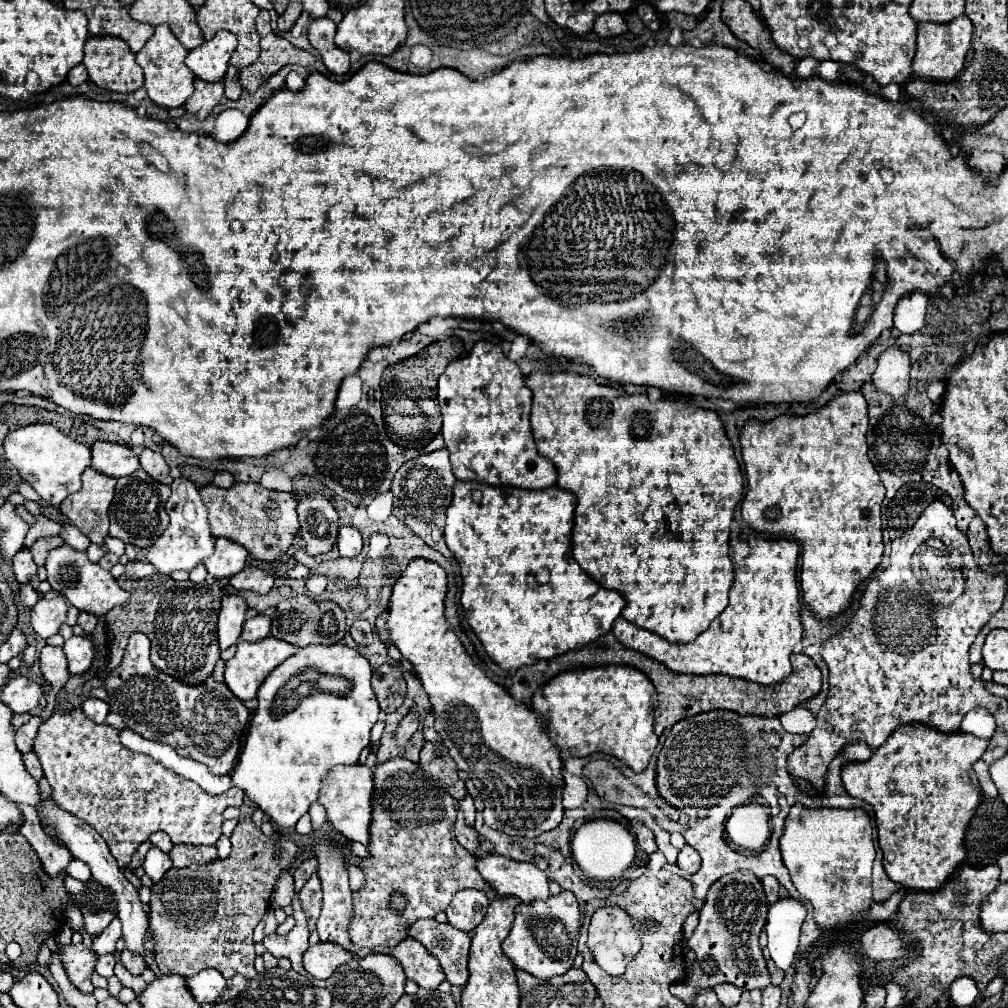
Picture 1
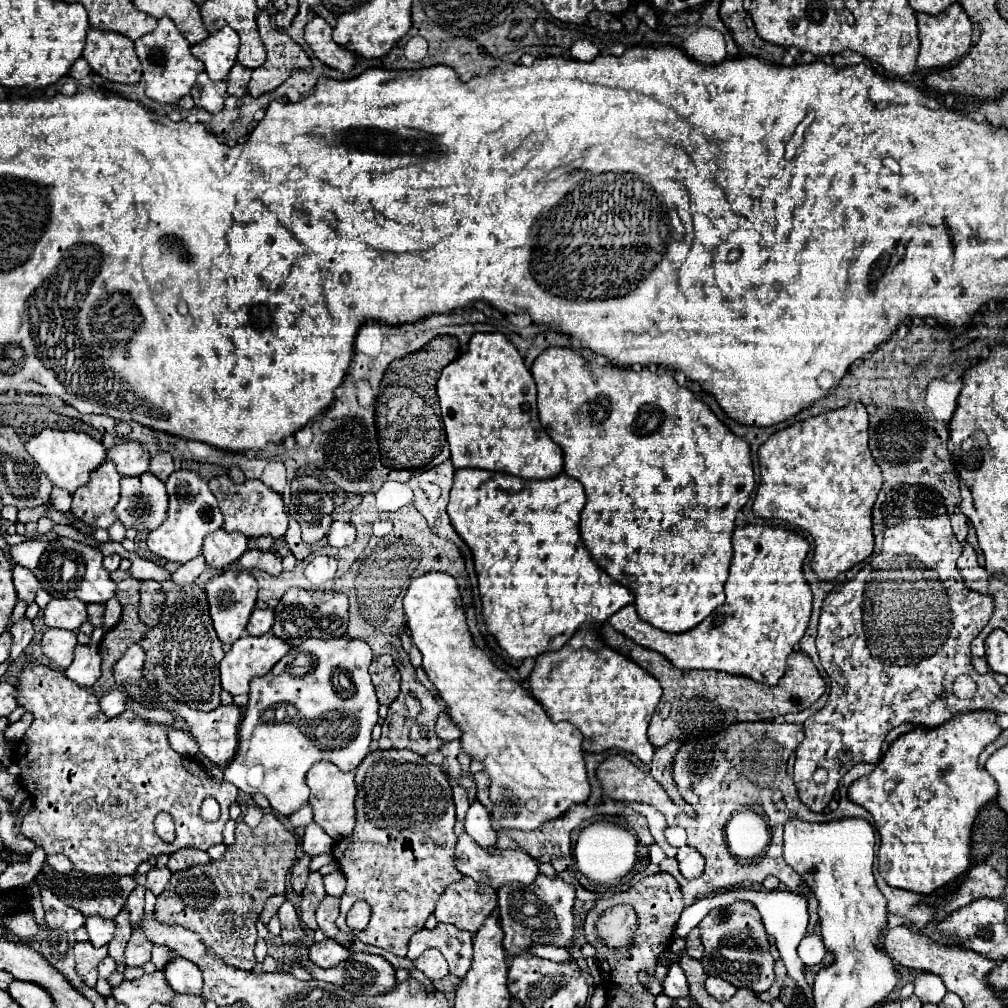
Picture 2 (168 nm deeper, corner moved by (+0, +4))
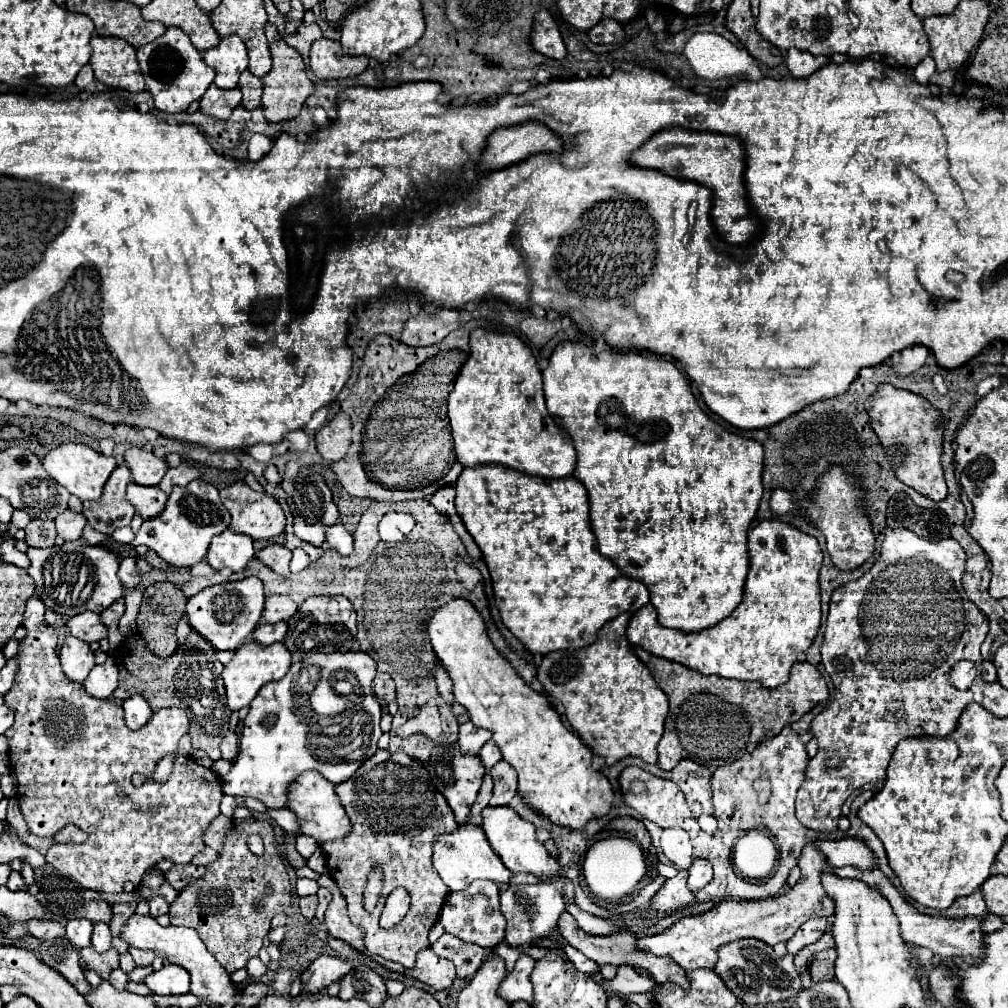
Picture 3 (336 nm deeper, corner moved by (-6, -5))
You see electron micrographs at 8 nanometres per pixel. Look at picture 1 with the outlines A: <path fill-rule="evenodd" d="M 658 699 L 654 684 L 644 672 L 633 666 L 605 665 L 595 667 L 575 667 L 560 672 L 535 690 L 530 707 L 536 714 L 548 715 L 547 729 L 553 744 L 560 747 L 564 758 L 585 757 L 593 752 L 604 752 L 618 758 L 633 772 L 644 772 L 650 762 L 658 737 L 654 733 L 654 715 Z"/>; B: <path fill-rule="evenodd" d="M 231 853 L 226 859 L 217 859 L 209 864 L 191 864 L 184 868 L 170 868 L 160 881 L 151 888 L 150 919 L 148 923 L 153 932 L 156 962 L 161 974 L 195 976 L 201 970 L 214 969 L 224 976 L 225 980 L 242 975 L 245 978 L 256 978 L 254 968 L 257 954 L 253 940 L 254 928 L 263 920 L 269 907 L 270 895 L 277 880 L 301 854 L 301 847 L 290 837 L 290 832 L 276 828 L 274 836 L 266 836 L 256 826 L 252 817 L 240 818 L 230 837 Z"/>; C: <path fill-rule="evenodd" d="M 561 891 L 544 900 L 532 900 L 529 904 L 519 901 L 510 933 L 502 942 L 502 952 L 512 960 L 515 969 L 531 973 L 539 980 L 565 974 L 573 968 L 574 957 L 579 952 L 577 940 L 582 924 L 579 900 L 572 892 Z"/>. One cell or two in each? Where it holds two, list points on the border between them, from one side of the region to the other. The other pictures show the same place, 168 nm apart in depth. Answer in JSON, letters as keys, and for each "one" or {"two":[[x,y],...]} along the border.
{"A":"one","B":"one","C":"one"}

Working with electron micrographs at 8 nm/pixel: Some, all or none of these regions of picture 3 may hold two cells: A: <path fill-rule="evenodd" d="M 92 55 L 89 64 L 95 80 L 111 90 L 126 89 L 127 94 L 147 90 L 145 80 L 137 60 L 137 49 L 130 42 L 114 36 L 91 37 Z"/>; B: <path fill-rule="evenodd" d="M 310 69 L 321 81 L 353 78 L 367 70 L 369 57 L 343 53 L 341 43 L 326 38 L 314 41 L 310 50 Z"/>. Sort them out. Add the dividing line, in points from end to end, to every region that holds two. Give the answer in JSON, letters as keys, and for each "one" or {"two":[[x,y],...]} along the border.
{"A":"one","B":"one"}

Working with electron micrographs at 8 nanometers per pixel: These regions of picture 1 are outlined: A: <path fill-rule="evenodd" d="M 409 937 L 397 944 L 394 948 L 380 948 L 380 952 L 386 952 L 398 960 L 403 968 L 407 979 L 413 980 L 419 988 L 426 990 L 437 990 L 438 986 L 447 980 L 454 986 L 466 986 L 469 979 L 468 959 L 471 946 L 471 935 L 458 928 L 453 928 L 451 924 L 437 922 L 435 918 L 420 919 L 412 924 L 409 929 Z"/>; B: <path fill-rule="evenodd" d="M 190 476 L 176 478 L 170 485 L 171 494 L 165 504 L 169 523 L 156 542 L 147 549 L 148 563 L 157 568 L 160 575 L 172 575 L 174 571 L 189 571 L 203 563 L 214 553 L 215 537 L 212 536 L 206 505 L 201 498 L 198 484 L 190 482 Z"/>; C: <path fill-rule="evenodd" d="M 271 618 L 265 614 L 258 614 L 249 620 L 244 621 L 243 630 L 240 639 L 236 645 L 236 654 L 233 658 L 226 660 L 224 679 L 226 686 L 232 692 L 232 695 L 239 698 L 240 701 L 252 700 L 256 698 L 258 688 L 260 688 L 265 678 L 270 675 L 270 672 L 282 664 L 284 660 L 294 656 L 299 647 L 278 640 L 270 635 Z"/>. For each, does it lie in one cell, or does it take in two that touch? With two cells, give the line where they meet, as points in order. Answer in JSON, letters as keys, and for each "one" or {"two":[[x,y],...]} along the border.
{"A":{"two":[[409,937],[419,941],[435,957],[443,969],[446,979]]},"B":"one","C":{"two":[[269,636],[256,641],[240,639]]}}

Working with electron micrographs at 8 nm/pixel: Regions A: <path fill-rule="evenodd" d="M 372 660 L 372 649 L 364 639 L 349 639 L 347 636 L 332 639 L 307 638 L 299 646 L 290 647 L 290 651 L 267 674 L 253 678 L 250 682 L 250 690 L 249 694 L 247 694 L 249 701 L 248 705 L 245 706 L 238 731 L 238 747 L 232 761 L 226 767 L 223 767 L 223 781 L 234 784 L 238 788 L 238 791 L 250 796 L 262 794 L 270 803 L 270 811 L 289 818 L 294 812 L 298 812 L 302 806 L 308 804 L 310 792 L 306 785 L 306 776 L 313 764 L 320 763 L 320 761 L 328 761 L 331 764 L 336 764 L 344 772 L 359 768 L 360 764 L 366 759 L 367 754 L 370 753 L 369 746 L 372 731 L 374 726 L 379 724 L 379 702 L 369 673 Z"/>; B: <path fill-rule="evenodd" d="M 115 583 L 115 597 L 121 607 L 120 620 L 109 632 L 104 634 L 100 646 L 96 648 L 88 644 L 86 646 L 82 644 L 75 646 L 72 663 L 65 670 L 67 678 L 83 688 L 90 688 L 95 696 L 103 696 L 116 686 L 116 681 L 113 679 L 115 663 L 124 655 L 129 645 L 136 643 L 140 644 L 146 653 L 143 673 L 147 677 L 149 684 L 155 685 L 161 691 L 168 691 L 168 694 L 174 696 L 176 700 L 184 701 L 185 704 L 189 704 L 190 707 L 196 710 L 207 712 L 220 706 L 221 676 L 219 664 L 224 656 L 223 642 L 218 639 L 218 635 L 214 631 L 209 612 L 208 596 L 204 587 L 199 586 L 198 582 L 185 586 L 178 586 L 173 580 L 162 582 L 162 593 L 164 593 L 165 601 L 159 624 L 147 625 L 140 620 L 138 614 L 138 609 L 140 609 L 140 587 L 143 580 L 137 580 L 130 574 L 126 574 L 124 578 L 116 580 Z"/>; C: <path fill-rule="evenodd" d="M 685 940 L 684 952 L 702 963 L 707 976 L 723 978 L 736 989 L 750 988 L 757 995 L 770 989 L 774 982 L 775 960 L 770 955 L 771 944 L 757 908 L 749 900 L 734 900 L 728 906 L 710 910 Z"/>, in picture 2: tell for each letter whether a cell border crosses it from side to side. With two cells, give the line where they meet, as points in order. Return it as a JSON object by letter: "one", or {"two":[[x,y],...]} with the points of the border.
{"A":"one","B":{"two":[[98,647],[101,658],[100,673],[90,688]]},"C":{"two":[[697,928],[703,948],[702,956],[698,960]]}}

